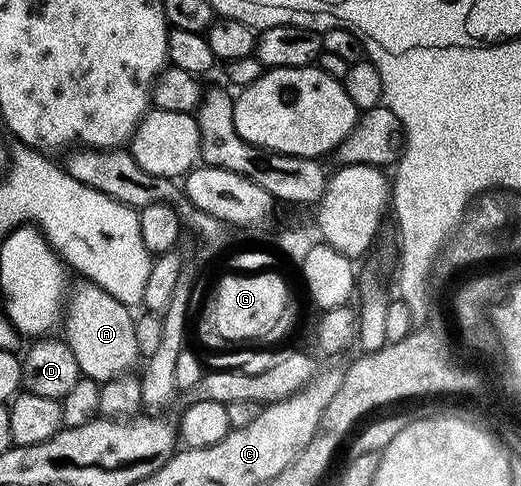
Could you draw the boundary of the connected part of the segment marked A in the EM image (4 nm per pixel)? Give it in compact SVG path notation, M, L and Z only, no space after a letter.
M80 282L67 296L66 310L62 316L62 335L78 361L83 378L93 379L101 385L111 383L121 375L129 374L132 366L141 362L136 320L133 312L128 312L131 311L129 304L110 297L110 293L92 282Z

